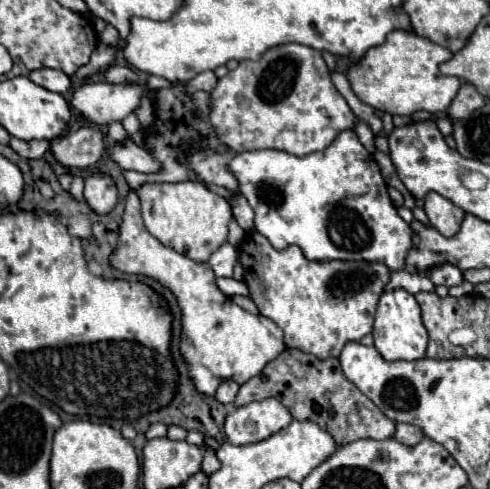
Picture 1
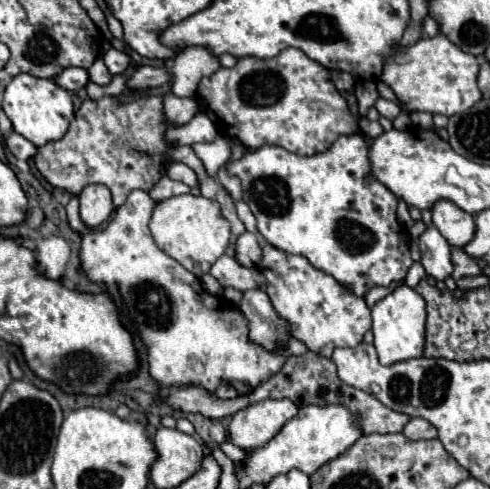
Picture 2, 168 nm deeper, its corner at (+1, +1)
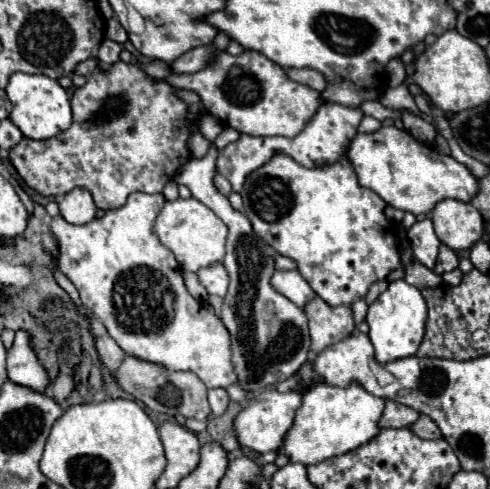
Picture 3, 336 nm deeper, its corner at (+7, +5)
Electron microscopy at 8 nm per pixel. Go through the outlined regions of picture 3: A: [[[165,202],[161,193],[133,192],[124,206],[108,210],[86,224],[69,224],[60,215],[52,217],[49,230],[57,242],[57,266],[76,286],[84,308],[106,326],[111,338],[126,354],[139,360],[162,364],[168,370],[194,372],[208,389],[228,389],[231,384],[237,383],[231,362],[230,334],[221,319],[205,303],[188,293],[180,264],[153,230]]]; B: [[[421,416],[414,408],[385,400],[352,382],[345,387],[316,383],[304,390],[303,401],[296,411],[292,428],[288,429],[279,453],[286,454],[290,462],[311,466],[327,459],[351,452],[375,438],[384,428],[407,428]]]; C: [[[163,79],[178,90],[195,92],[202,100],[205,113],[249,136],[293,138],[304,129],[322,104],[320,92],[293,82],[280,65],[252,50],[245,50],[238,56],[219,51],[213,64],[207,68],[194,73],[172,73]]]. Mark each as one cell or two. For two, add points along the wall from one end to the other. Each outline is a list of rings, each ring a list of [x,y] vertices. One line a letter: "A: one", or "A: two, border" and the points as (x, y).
A: one
B: two, border (386, 400), (378, 420), (380, 429)
C: one

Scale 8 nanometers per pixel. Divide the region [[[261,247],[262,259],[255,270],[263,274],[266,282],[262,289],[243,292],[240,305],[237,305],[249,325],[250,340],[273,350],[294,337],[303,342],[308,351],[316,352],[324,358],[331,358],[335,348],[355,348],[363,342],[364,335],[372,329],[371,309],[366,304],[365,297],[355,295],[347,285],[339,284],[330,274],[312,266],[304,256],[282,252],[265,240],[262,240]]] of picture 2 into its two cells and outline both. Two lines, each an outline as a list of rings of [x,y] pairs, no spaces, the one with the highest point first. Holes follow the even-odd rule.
[[[262,240],[261,247],[262,259],[255,270],[263,274],[266,282],[262,290],[268,294],[277,315],[288,324],[291,337],[303,342],[308,351],[316,352],[324,358],[331,358],[335,348],[355,348],[363,342],[364,335],[372,329],[371,309],[365,297],[355,295],[347,285],[339,284],[330,274],[312,266],[304,256],[282,252],[265,240]]]
[[[250,289],[243,292],[243,298],[237,308],[246,317],[250,340],[254,343],[273,350],[291,338],[288,324],[277,315],[264,290]]]

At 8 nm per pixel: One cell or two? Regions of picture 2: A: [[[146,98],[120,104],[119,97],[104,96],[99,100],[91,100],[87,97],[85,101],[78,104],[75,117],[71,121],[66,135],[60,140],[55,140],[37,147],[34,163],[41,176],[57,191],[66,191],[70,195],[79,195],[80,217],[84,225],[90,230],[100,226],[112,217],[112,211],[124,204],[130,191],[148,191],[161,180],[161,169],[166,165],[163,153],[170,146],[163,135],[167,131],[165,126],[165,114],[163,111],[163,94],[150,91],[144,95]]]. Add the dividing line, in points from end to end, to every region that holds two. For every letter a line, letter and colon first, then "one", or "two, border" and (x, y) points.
A: two, border (79, 194), (88, 183), (102, 183), (109, 190), (115, 208)

